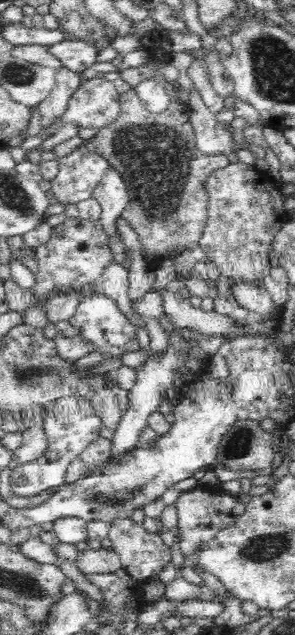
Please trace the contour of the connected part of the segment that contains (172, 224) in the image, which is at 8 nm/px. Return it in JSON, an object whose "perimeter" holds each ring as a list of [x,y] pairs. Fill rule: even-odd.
{"perimeter":[[[131,87],[119,96],[117,118],[108,126],[99,128],[94,136],[84,142],[88,150],[106,158],[109,166],[123,177],[130,201],[121,214],[122,220],[126,220],[128,226],[132,226],[132,230],[138,234],[141,251],[144,251],[143,258],[152,269],[158,268],[164,259],[178,257],[199,246],[205,222],[208,220],[207,181],[213,173],[225,168],[231,161],[223,154],[206,155],[197,147],[195,132],[186,110],[187,105],[180,104],[174,98],[162,112],[150,112]]]}

